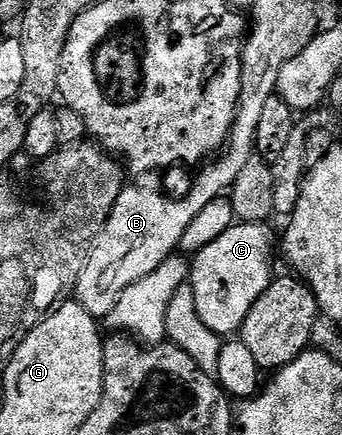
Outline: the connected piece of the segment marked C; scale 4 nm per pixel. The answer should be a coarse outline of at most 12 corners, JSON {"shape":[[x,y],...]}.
{"shape":[[234,223],[193,255],[196,312],[235,335],[274,279],[271,225]]}

